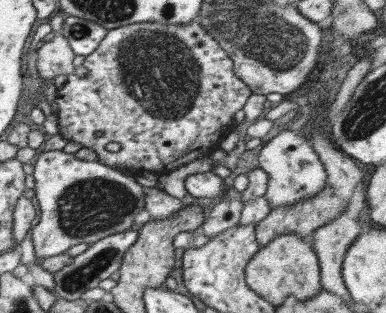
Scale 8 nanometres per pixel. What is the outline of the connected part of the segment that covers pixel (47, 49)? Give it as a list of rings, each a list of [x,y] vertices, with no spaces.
[[[56,33],[49,41],[43,42],[36,51],[37,73],[41,79],[54,79],[57,75],[69,75],[74,67],[71,63],[73,51],[67,39]]]

